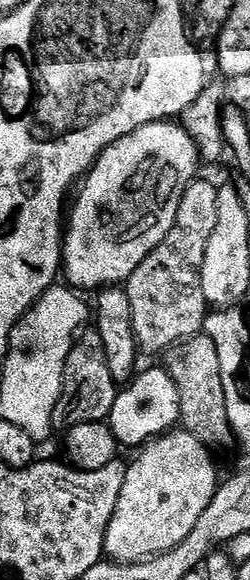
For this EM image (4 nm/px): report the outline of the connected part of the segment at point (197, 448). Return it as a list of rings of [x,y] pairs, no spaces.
[[[185,430],[150,439],[137,455],[135,464],[127,464],[125,486],[103,539],[104,553],[120,564],[138,564],[185,542],[221,483],[212,449]]]

